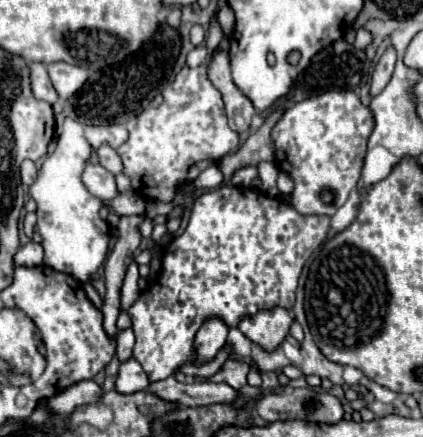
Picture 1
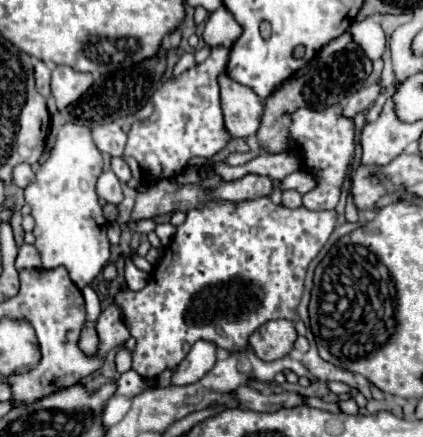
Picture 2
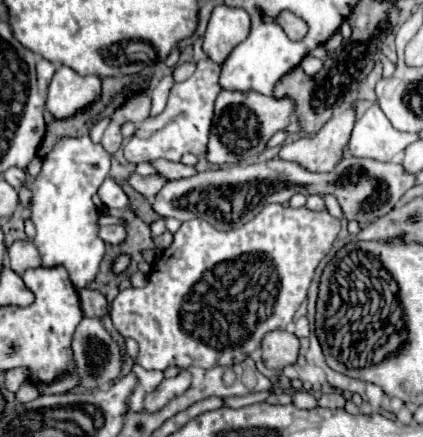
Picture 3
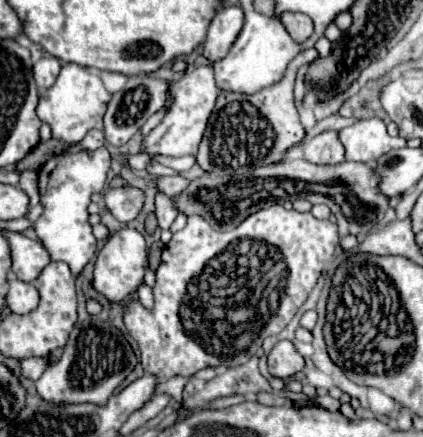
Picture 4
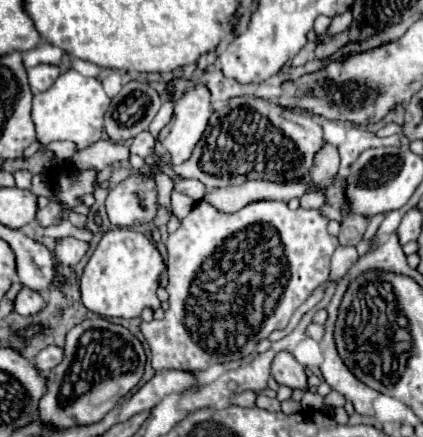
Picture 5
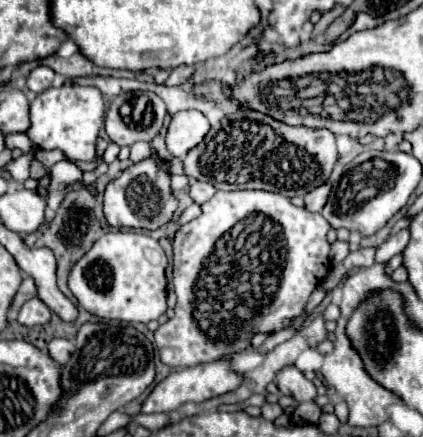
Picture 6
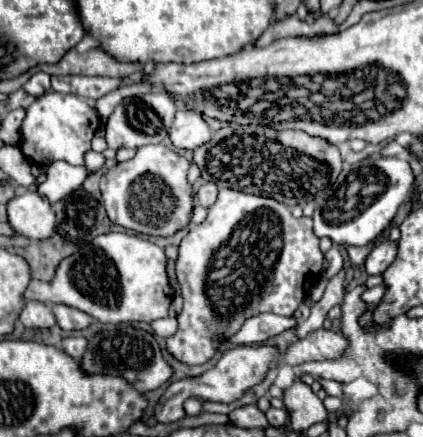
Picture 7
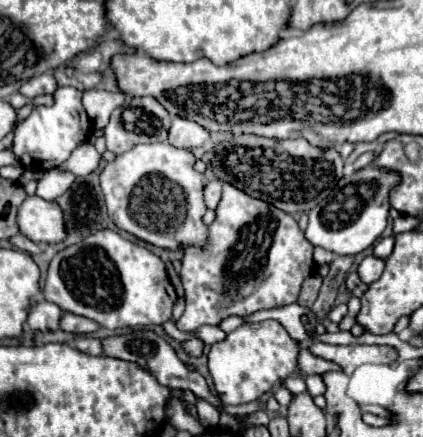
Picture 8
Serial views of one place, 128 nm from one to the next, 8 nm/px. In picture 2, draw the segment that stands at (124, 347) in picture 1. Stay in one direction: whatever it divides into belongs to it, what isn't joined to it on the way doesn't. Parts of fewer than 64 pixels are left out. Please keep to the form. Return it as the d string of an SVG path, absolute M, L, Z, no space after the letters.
M121 348L115 358L116 369L120 373L125 373L132 368L132 355L125 348Z

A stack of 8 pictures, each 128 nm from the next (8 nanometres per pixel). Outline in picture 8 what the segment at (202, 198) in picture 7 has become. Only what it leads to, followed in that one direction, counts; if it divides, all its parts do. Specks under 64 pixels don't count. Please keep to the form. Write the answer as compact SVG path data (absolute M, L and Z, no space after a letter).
M210 180L206 184L206 190L204 190L204 198L206 198L206 206L210 210L214 210L220 202L220 196L222 196L222 182L220 180Z

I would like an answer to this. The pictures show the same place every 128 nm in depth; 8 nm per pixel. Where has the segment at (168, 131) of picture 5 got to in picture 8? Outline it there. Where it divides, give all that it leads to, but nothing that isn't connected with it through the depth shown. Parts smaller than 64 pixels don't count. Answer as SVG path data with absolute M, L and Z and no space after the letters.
M174 118L170 126L168 142L176 148L196 148L204 146L204 142L210 138L210 134L196 122L186 118Z

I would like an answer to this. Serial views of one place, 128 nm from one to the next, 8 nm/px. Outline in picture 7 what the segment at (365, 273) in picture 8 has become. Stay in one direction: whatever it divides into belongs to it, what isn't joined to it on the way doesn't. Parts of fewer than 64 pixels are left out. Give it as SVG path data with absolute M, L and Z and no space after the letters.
M382 242L380 246L376 246L376 248L368 254L364 268L366 268L368 276L376 276L376 274L382 274L382 272L392 264L394 258L396 258L396 244L392 244L392 242Z

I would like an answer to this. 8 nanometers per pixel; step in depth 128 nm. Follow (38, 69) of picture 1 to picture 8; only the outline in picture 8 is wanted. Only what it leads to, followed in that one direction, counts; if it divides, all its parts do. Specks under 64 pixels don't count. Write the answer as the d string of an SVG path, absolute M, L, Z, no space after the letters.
M40 74L40 76L32 76L28 82L24 82L18 92L24 94L24 96L28 96L28 98L36 98L40 94L48 94L48 92L52 94L56 88L58 88L58 84L56 84L54 76Z

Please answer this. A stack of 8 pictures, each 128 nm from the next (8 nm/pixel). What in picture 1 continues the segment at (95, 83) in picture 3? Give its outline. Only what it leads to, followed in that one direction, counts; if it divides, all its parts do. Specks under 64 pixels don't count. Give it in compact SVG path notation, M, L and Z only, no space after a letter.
M66 62L48 64L48 74L50 74L52 86L56 88L60 100L68 100L88 80L88 72L84 68L78 68L78 66L66 64Z

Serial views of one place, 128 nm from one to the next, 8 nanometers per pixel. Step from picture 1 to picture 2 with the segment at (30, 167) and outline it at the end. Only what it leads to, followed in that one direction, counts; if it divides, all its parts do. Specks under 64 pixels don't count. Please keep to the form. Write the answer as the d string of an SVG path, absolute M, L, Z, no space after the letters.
M18 164L14 170L12 170L12 182L20 188L26 188L30 182L34 180L34 172L28 164Z

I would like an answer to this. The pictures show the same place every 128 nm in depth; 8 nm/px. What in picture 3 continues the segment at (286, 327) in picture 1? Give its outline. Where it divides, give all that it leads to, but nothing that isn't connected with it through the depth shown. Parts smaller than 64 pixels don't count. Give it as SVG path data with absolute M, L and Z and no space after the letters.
M270 332L262 340L262 358L266 368L284 370L298 360L298 338L290 332Z

